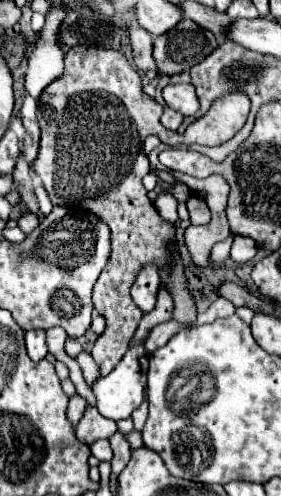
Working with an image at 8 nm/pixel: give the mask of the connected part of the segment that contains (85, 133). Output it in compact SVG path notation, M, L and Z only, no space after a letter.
M91 45L71 47L65 55L63 77L43 91L37 113L41 125L41 147L33 169L39 173L53 205L83 205L83 209L99 213L99 217L103 217L111 227L113 255L93 289L95 309L107 317L107 329L91 351L95 363L101 367L101 375L111 373L111 369L115 369L123 359L143 317L129 293L135 273L143 265L157 261L161 281L167 283L173 293L173 319L191 323L197 317L193 297L185 283L183 265L179 257L167 249L167 243L175 235L175 225L157 213L141 183L143 175L149 173L149 159L143 153L145 137L159 135L161 141L172 147L181 144L221 145L245 125L249 107L247 93L233 89L219 97L207 115L193 121L186 133L181 135L169 131L159 123L161 105L143 93L141 75L127 57L115 49Z

